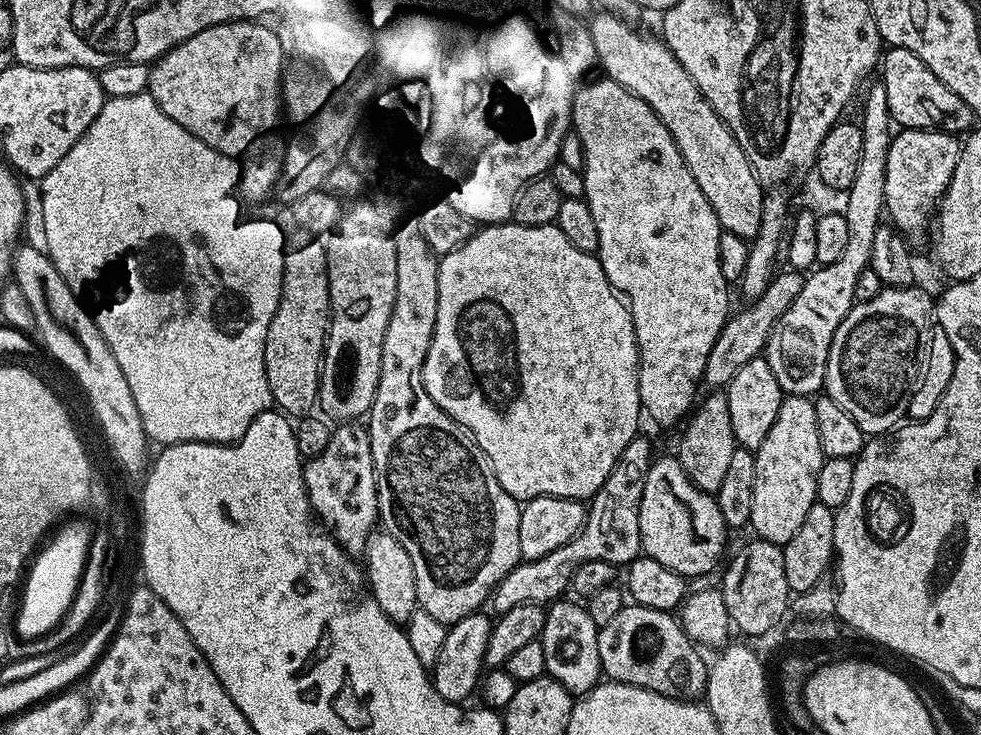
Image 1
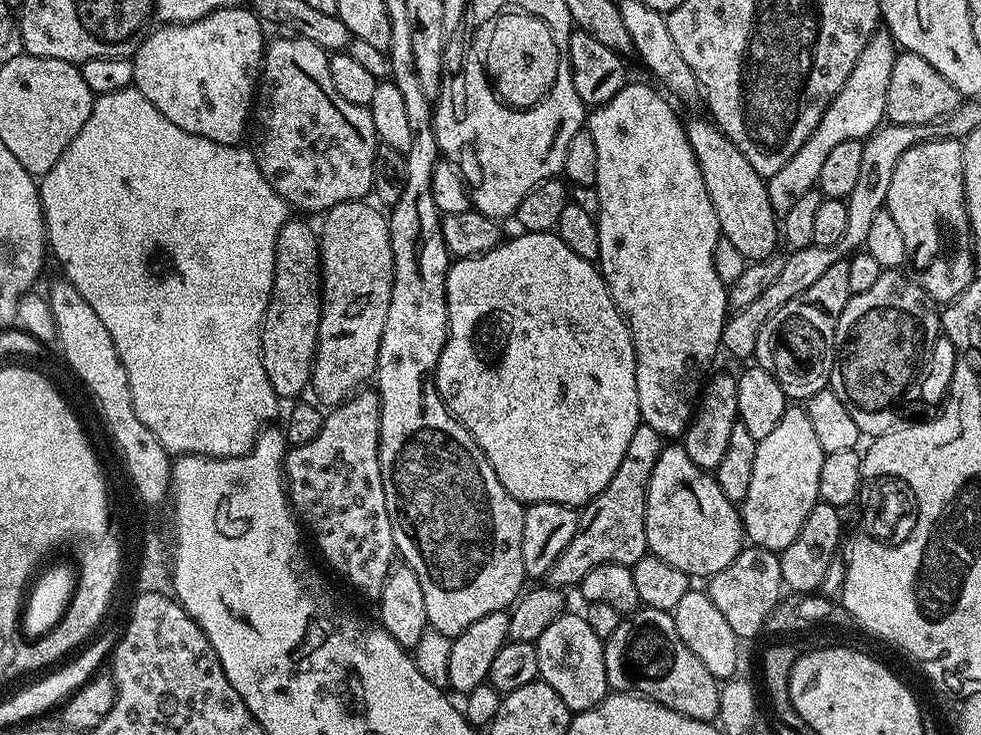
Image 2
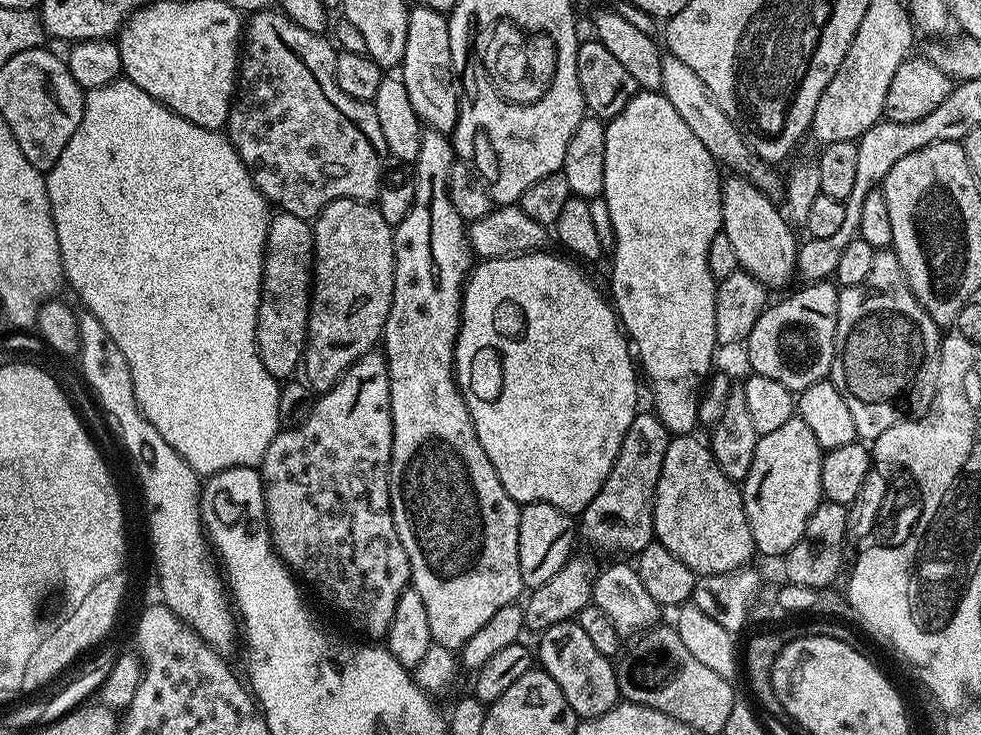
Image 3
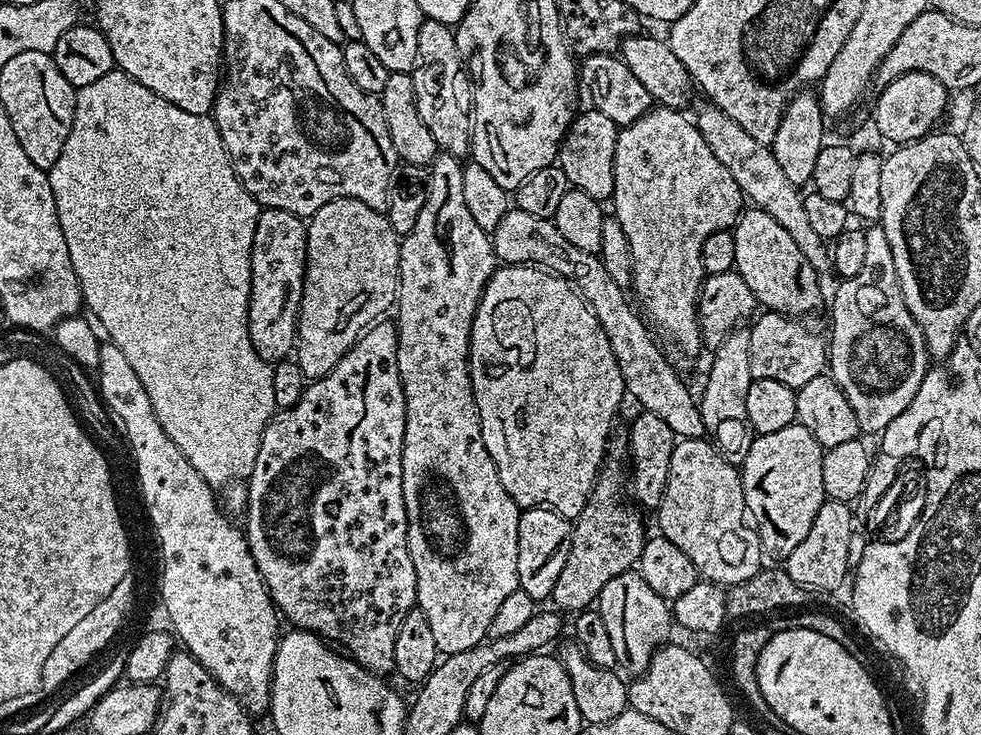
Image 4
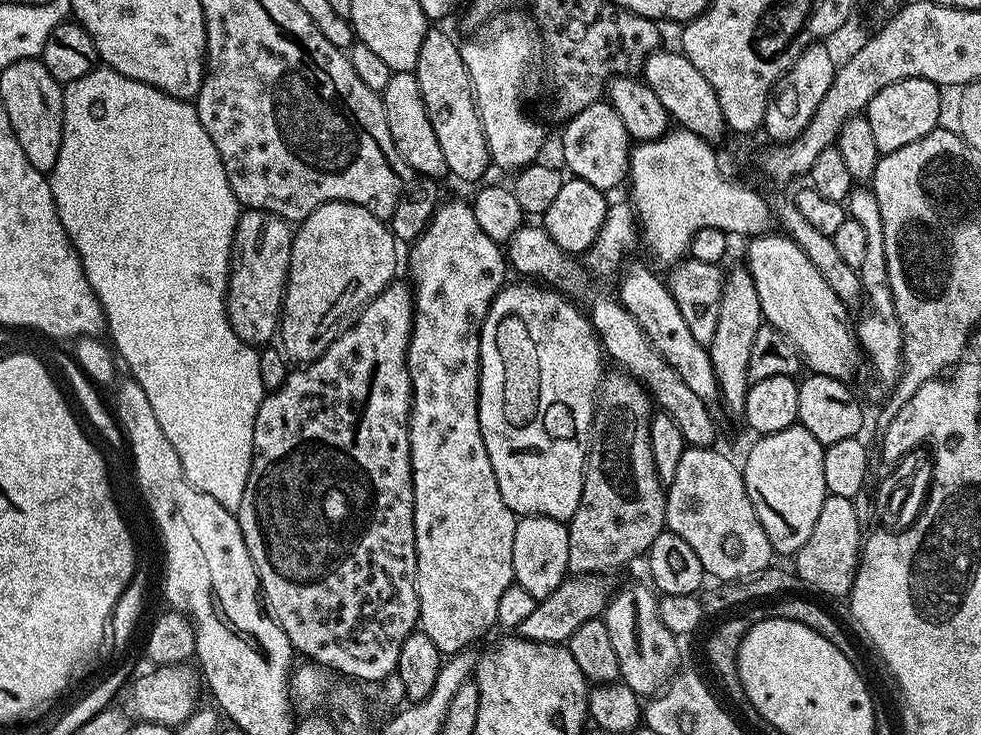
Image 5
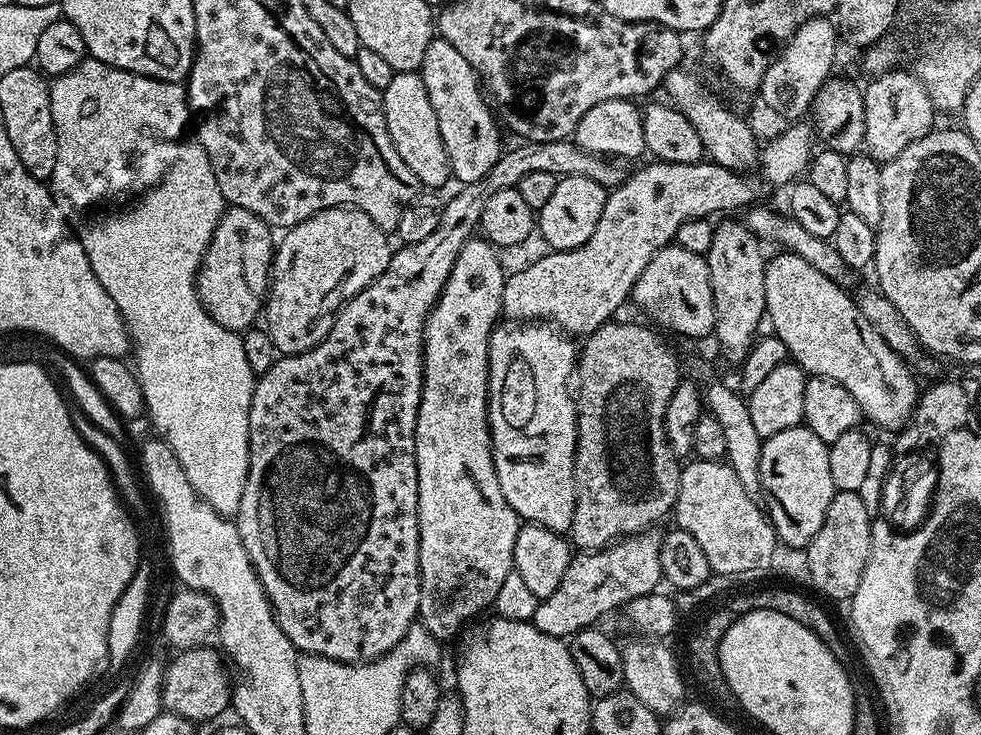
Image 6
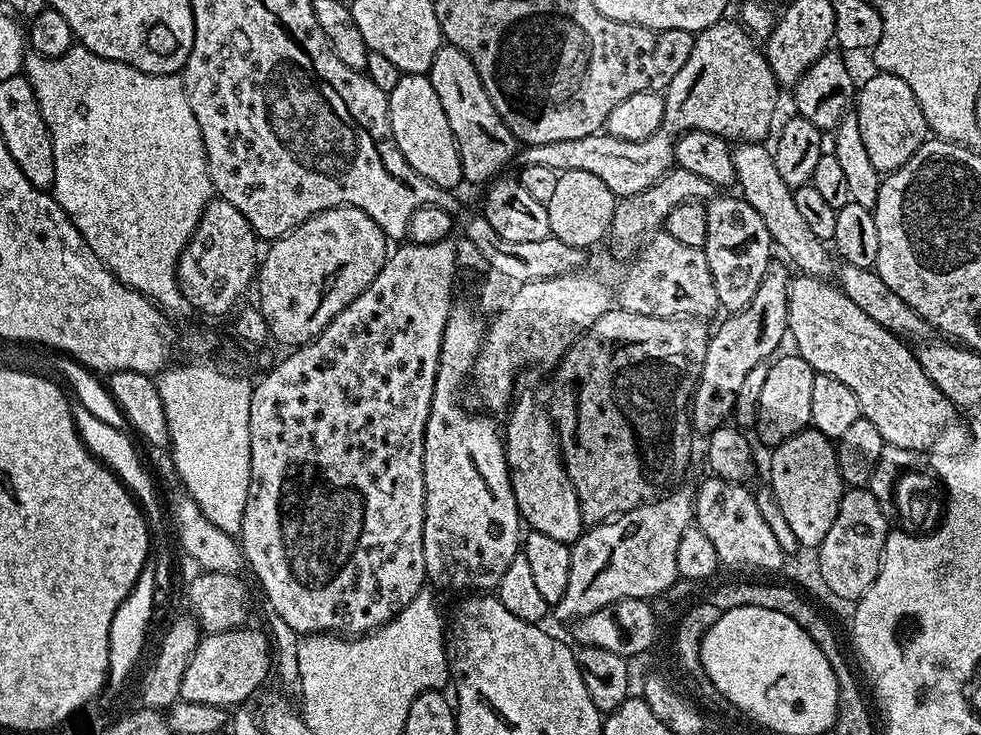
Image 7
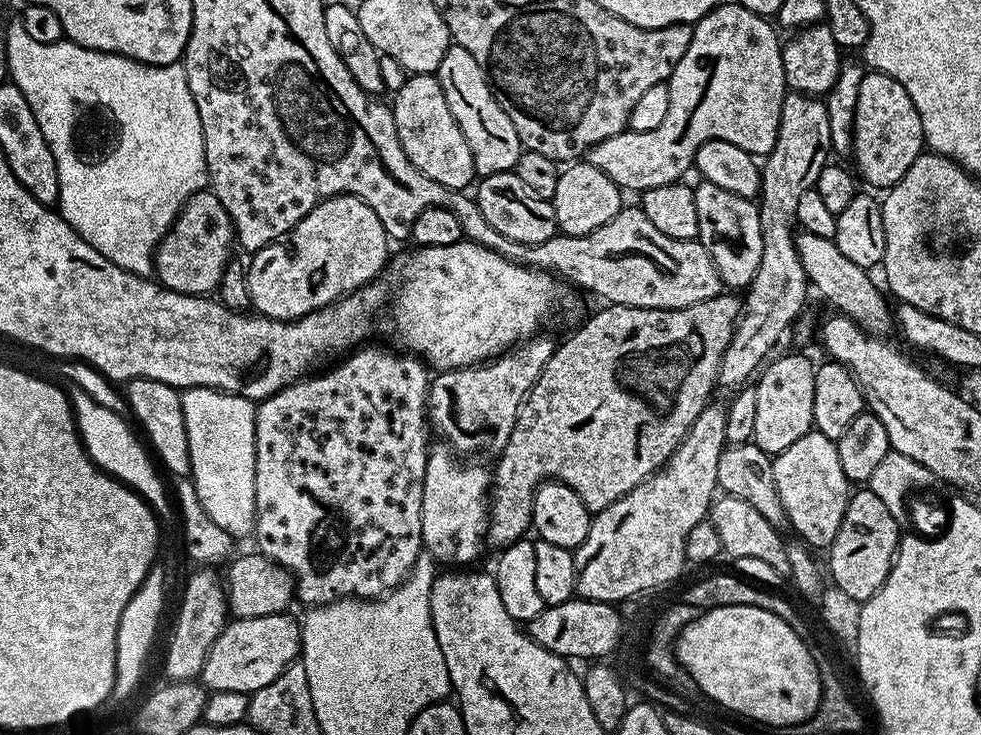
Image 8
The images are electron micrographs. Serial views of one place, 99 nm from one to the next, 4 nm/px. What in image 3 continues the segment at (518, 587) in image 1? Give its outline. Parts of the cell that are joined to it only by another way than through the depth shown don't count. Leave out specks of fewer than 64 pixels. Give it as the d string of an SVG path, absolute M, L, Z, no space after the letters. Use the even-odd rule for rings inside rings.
M641 411L630 422L626 430L626 438L622 438L622 446L618 450L618 458L594 502L586 506L578 516L578 536L585 540L596 552L632 552L639 554L647 544L654 540L654 502L656 501L656 487L658 478L662 474L662 458L666 458L666 446L670 433L666 425L651 411Z

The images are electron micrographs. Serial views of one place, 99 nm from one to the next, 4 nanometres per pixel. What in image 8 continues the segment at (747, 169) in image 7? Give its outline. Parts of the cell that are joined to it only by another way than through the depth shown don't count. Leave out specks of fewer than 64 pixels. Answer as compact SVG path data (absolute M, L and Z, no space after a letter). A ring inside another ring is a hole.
M801 231L796 236L796 249L798 258L802 262L802 270L806 270L809 285L820 291L824 300L833 304L835 311L842 316L850 317L859 328L863 328L869 334L888 334L884 332L893 331L894 312L884 301L885 293L881 285L871 280L869 273L862 266L850 262L842 250L838 250L835 240L818 238L818 234L810 234Z

